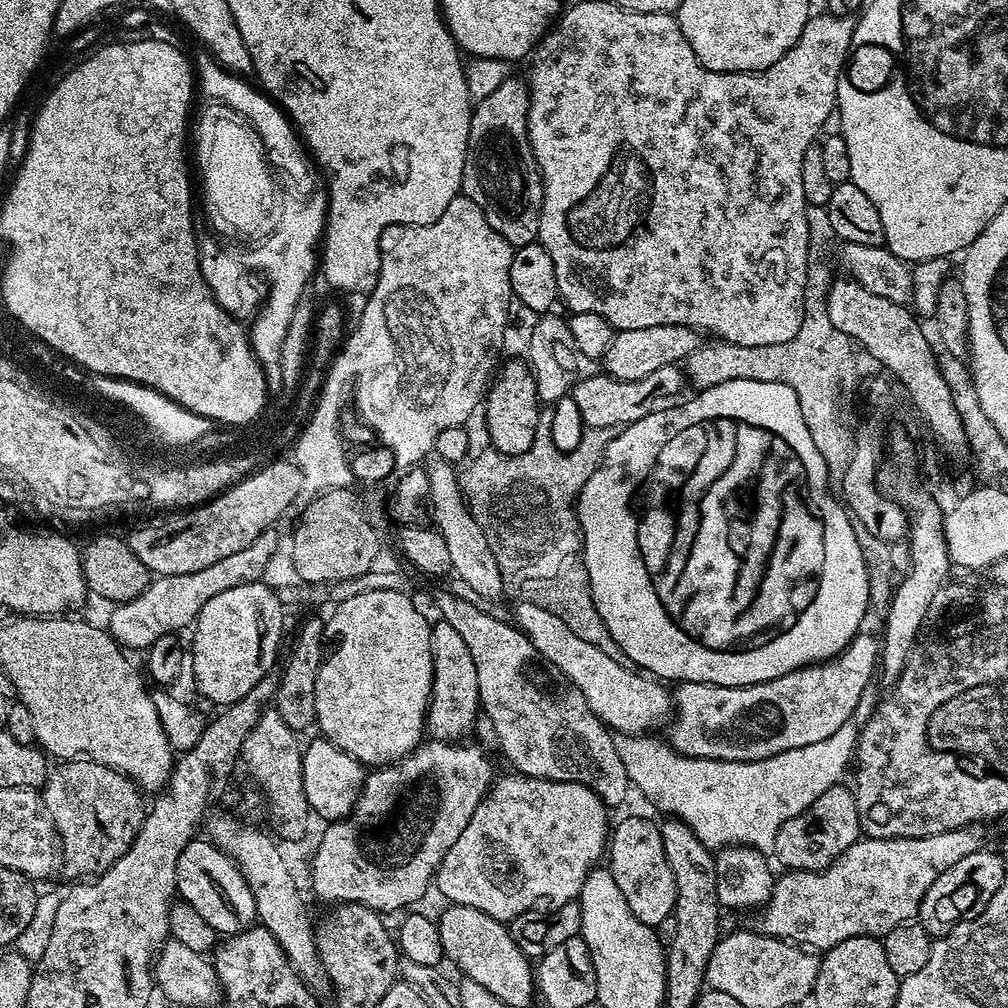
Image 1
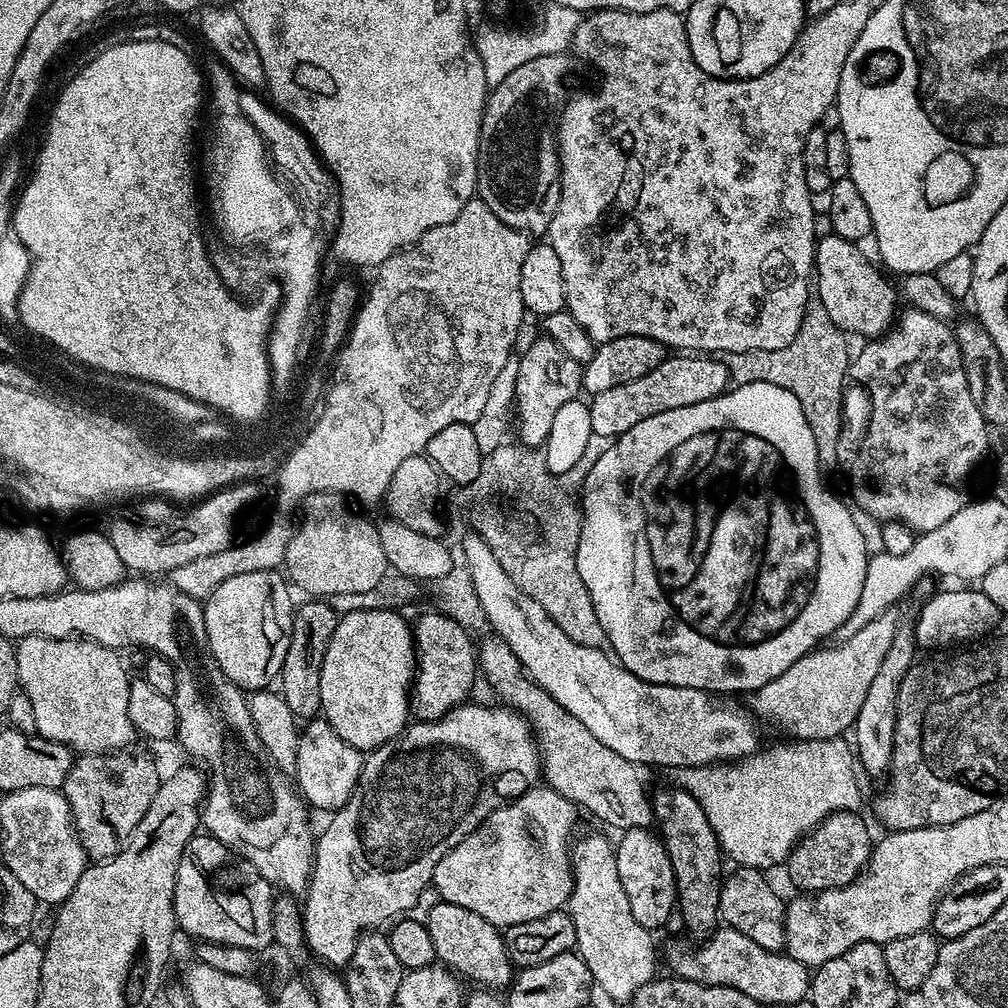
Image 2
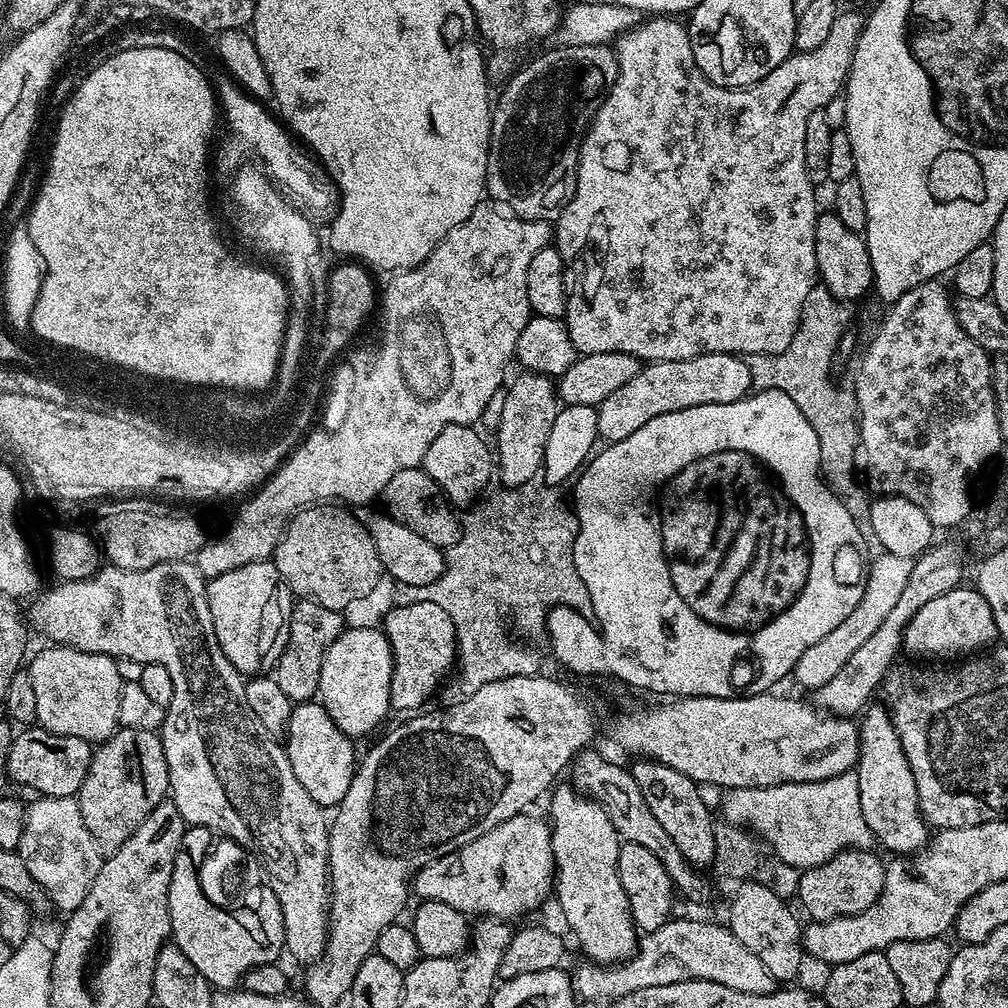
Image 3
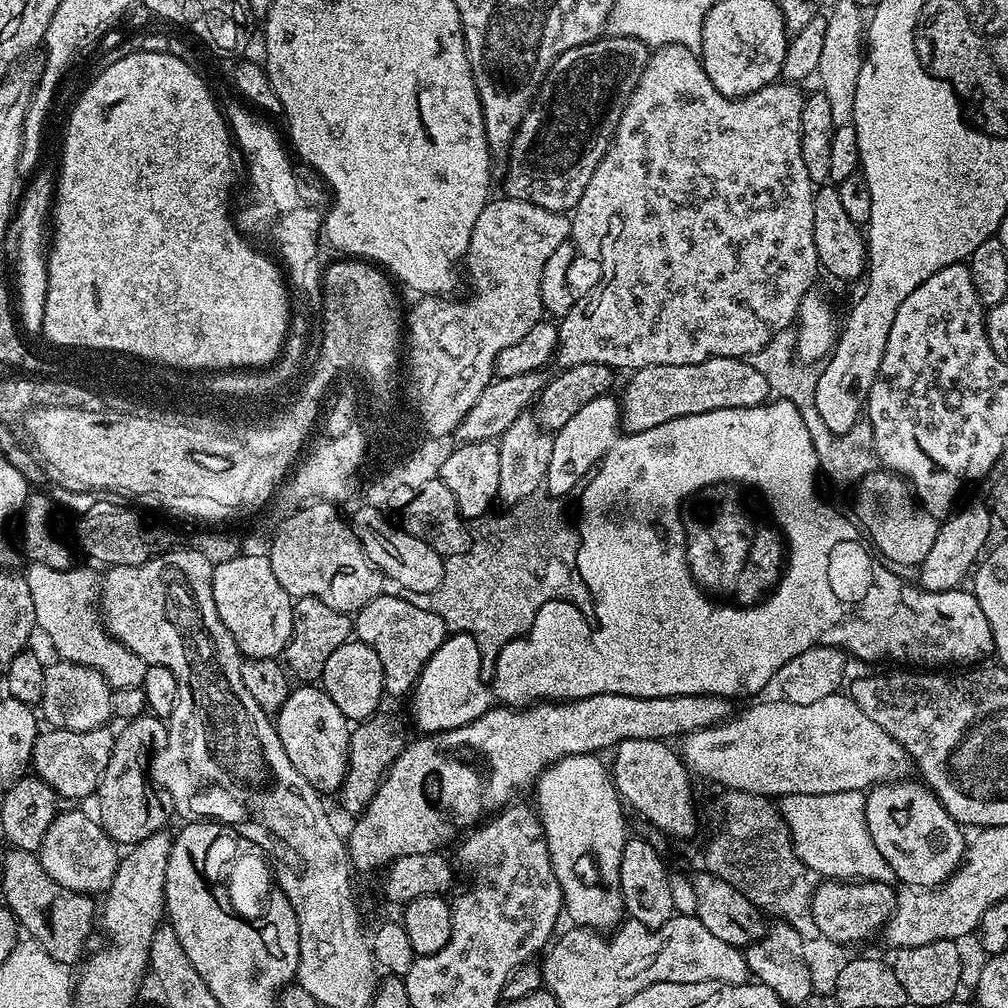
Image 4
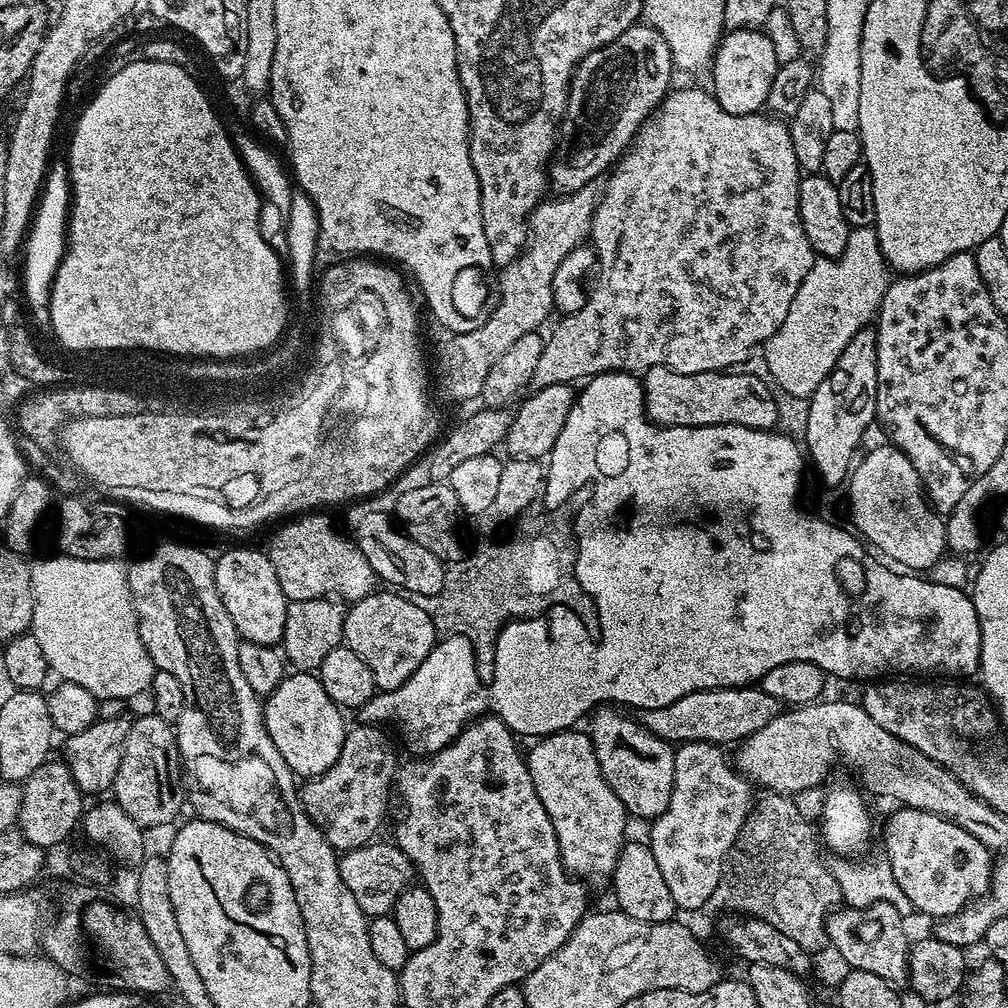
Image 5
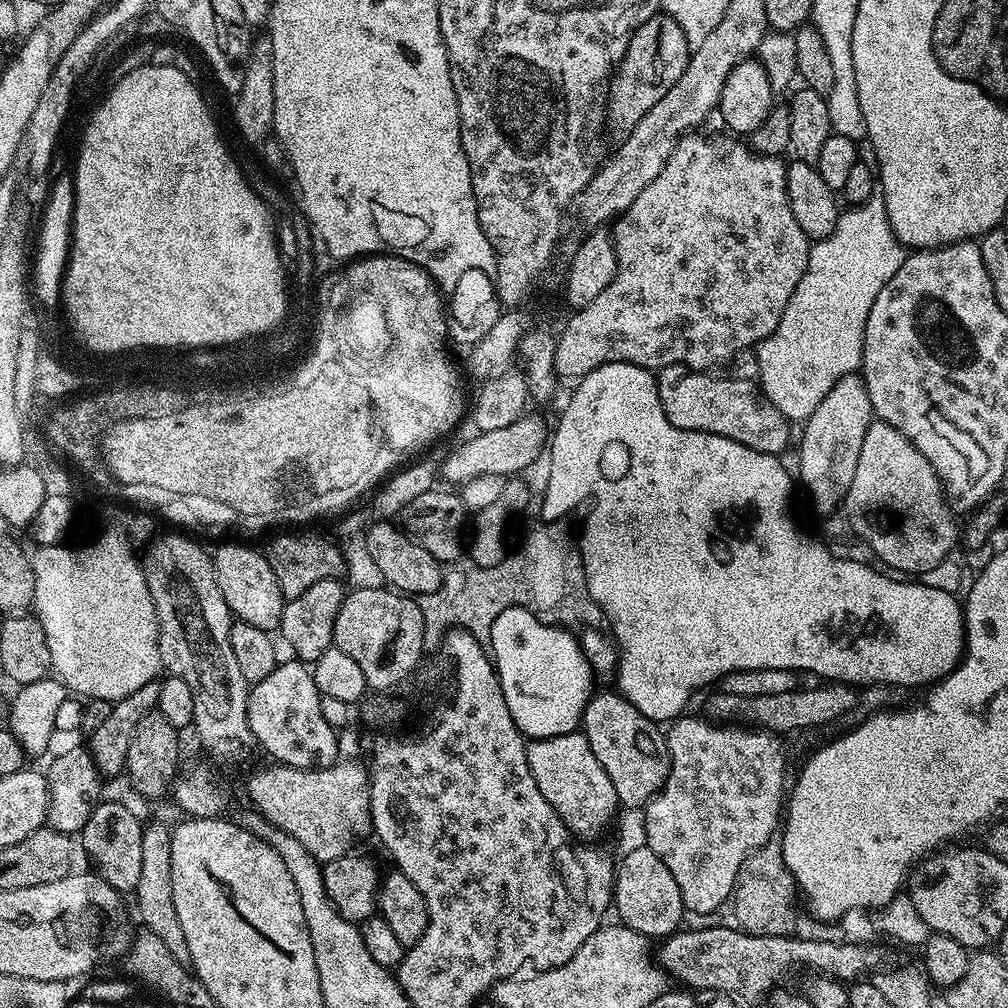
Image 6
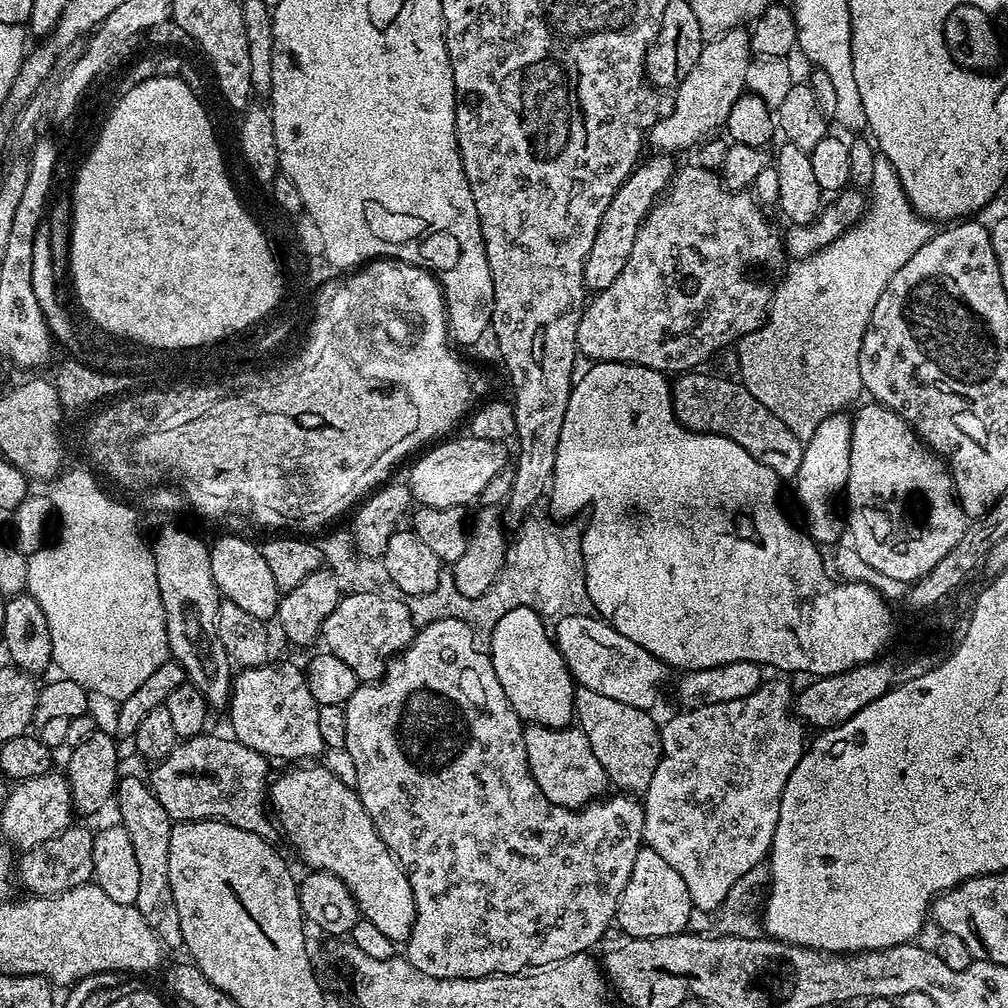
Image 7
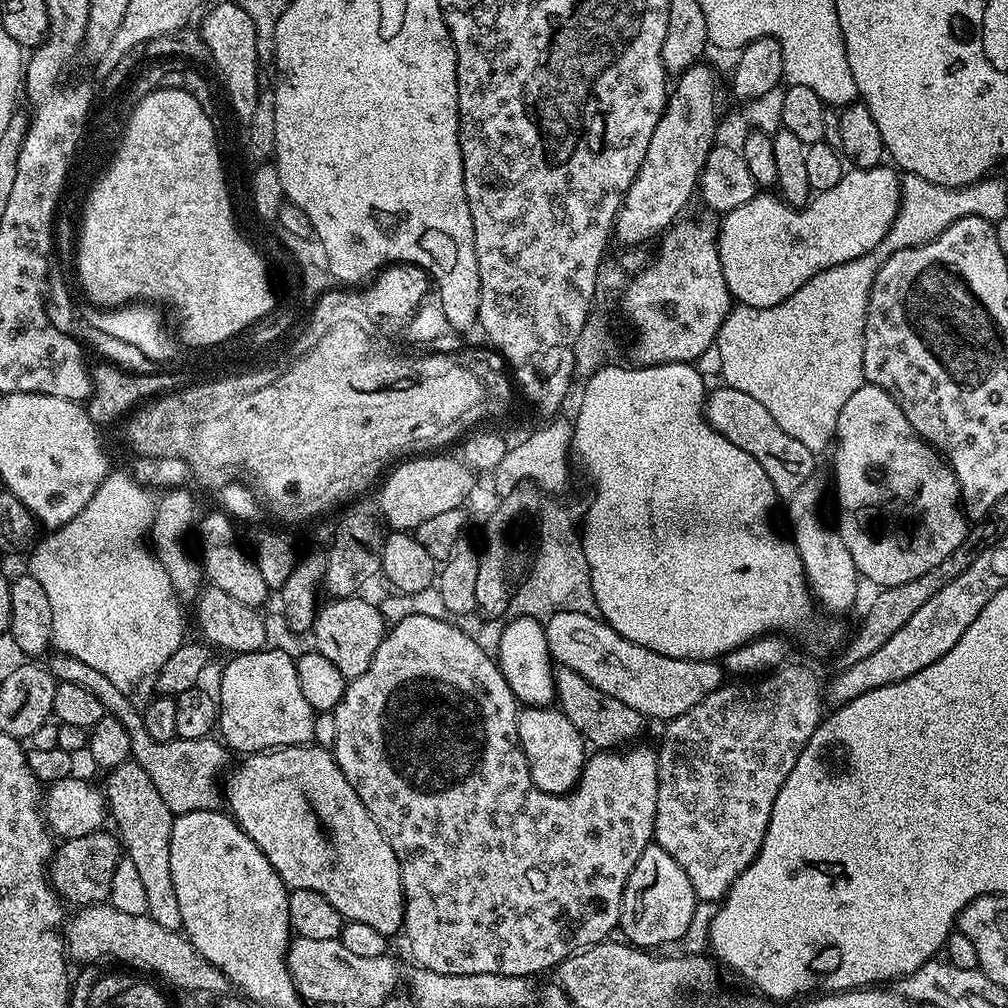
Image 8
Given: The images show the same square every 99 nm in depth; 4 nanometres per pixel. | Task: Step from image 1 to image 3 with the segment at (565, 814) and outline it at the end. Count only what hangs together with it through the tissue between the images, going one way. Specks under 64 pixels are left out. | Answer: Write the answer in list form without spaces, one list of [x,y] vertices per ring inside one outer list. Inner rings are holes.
[[[521,814],[502,821],[494,830],[479,836],[474,842],[462,846],[457,852],[446,854],[430,862],[414,877],[414,892],[420,900],[446,902],[454,910],[469,918],[491,918],[505,922],[515,921],[515,916],[532,912],[554,892],[556,863],[552,853],[552,830],[547,819],[539,820],[533,814]]]

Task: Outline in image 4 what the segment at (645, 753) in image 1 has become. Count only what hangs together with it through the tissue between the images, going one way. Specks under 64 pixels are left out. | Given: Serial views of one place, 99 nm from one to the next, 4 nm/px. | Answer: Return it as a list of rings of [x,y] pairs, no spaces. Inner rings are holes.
[[[842,790],[838,794],[790,794],[779,801],[780,816],[786,822],[788,832],[792,835],[792,845],[798,858],[806,867],[820,878],[838,880],[883,880],[893,879],[890,866],[882,854],[878,854],[878,846],[874,846],[874,838],[870,838],[870,830],[866,826],[865,793],[858,790]]]

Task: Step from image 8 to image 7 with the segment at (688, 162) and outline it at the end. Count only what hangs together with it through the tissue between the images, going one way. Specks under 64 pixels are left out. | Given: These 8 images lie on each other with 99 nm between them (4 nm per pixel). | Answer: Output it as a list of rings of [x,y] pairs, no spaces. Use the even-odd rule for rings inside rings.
[[[652,154],[649,160],[641,159],[610,198],[610,206],[606,206],[606,214],[602,214],[602,222],[598,226],[598,234],[594,234],[594,242],[590,245],[590,254],[586,254],[584,286],[589,293],[606,290],[606,286],[610,286],[610,282],[614,282],[618,274],[622,274],[622,266],[626,266],[626,258],[630,258],[630,250],[634,250],[634,238],[638,238],[640,224],[648,216],[652,205],[672,183],[672,160],[673,157],[668,154]]]

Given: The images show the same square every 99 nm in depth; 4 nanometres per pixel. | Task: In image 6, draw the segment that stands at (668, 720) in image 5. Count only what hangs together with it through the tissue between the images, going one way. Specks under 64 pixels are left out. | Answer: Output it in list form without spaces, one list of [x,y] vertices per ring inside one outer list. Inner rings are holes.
[[[824,682],[821,688],[798,686],[786,694],[766,694],[762,698],[742,698],[738,694],[726,694],[722,690],[708,700],[707,715],[716,722],[739,722],[744,726],[755,726],[777,734],[804,732],[807,728],[820,728],[840,720],[856,704],[855,687],[835,682]]]

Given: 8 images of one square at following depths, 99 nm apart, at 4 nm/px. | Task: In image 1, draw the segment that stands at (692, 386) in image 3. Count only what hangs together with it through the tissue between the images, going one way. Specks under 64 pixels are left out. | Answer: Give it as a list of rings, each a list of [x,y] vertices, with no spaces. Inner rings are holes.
[[[675,364],[662,366],[662,370],[654,370],[654,374],[637,380],[616,380],[606,374],[608,386],[604,384],[590,388],[590,382],[596,382],[596,375],[576,382],[570,392],[570,399],[578,406],[581,421],[589,428],[614,426],[618,430],[638,422],[638,418],[646,418],[646,414],[655,412],[665,402],[676,398],[671,396],[678,395],[683,390],[684,384],[686,388],[685,373]]]

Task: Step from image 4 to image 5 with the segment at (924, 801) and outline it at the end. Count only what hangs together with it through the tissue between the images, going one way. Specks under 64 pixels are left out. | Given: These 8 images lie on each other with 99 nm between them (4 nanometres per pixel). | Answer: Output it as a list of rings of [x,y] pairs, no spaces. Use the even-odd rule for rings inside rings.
[[[900,806],[896,813],[884,824],[884,852],[886,862],[892,867],[894,882],[902,886],[902,894],[910,898],[917,913],[925,912],[928,916],[943,918],[958,914],[973,900],[988,895],[992,887],[993,853],[989,852],[974,834],[966,834],[962,826],[926,810]]]

